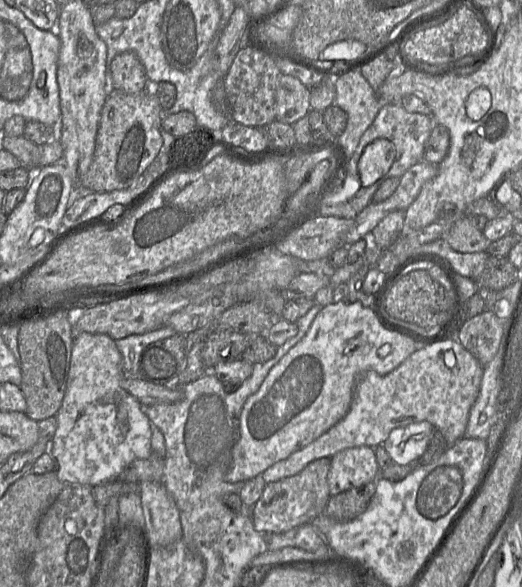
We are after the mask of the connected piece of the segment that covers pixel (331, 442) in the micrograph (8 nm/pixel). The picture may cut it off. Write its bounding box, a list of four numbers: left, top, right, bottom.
[264,335,483,484]

